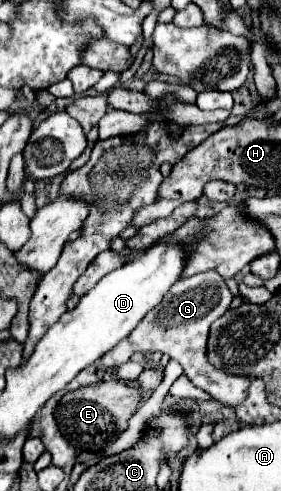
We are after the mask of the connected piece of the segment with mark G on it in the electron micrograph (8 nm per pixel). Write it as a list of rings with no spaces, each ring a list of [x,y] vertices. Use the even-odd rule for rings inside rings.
[[[208,270],[180,280],[178,284],[172,286],[170,294],[166,294],[162,306],[156,306],[154,310],[150,310],[150,314],[146,314],[146,318],[138,324],[138,328],[130,336],[126,336],[118,346],[114,346],[110,354],[102,356],[100,366],[116,368],[128,362],[136,352],[168,354],[170,358],[180,362],[180,366],[184,368],[184,374],[190,378],[194,386],[208,392],[214,400],[220,400],[228,406],[236,406],[238,402],[242,402],[242,398],[246,398],[250,380],[246,376],[234,376],[222,368],[212,366],[206,356],[210,324],[230,308],[232,298],[234,296],[230,294],[226,282],[216,270]]]

